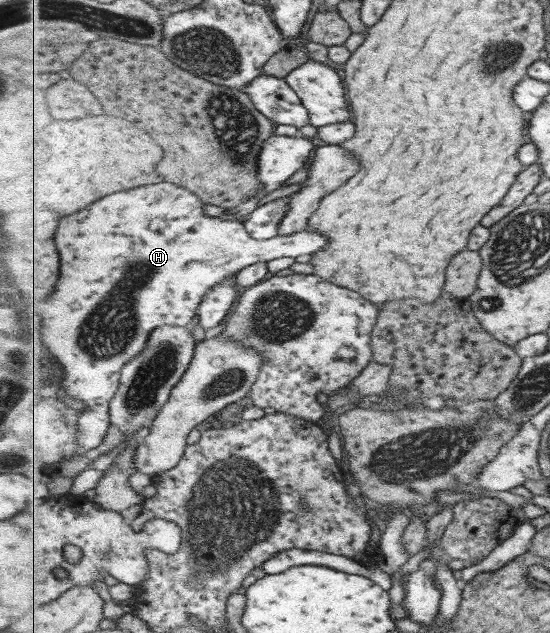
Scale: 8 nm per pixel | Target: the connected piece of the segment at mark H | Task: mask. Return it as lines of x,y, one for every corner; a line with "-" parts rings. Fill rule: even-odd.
161,182
161,184
151,184
151,186
139,186
139,188
135,188
135,190
127,190
127,192
119,192
119,194
111,194
111,196
107,196
107,198
101,198
99,202
95,202
95,206
91,206
91,208
87,208
87,210
81,210
79,214
73,214
73,216
69,216
69,218
63,218
57,232
59,232
59,234
56,234
56,245
61,254
61,278
59,278
59,282
57,282
57,286
55,286
55,292
49,297
44,296
33,300
35,304
29,304
26,299
21,299
21,302
17,302
17,310
19,314
21,314
20,318
22,322
23,320
27,320
27,316
23,316
23,314
37,312
37,318
33,316
33,320
37,320
37,332
29,332
29,336
37,336
42,344
47,344
49,348
53,348
55,361
59,360
59,362
61,362
61,366
64,369
64,376
59,386
61,388
61,394
79,399
85,404
84,409
81,410
82,414
79,416
79,436
77,436
77,439
80,440
80,446
82,446
78,452
79,456
85,454
86,451
92,448
97,448
97,446
105,442
109,424
112,424
110,404
113,397
118,393
122,379
122,369
127,362
143,353
150,335
153,334
157,328
161,326
188,326
191,320
195,318
195,315
198,315
198,306
202,304
203,297
207,296
209,291
215,289
215,285
221,285
221,281
225,281
225,279
233,275
233,273
238,273
246,269
247,266
254,265
258,262
269,262
269,260
283,258
283,256
291,256
291,258
311,256
311,254
327,248
327,244
329,244
329,237
327,237
327,235
323,235
323,233
319,233
319,231
313,231
311,228
289,236
277,235
276,237
265,240
253,238
253,236
247,232
244,223
240,220
229,221
225,220
223,216
207,216
207,214
205,214
205,204
198,198
198,195
171,182

